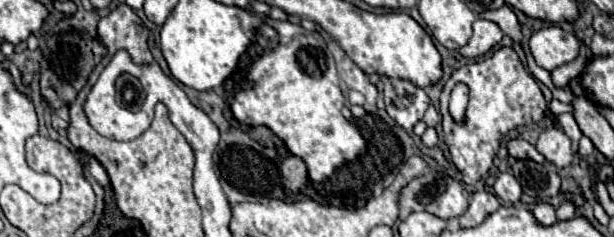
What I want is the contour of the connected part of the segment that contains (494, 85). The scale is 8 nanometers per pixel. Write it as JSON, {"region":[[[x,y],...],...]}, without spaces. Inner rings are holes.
{"region":[[[501,47],[491,57],[477,59],[459,67],[443,87],[439,113],[443,115],[443,141],[447,145],[447,159],[459,169],[463,175],[463,183],[473,185],[493,167],[493,159],[499,151],[503,139],[517,127],[539,123],[545,117],[547,103],[543,99],[541,89],[535,79],[523,69],[513,47]],[[457,83],[465,83],[469,87],[469,107],[463,125],[455,125],[449,111],[447,101],[449,93]]]}

